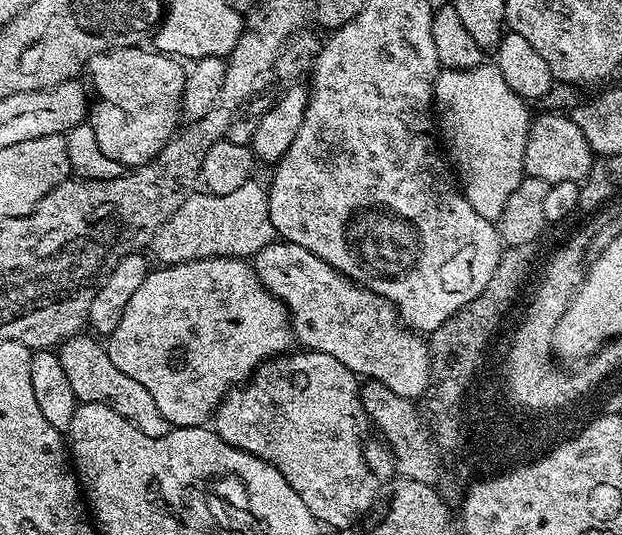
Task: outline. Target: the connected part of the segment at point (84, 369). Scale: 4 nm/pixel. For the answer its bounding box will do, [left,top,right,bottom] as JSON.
[59,334,171,437]

